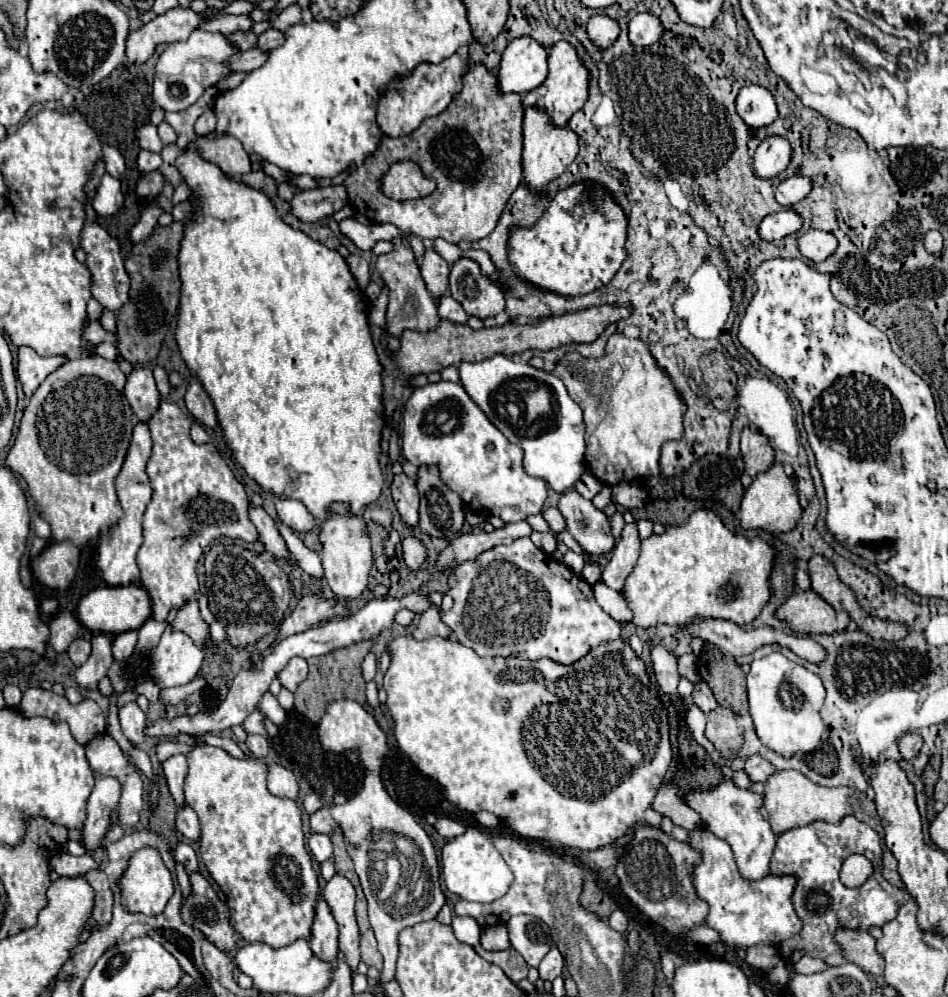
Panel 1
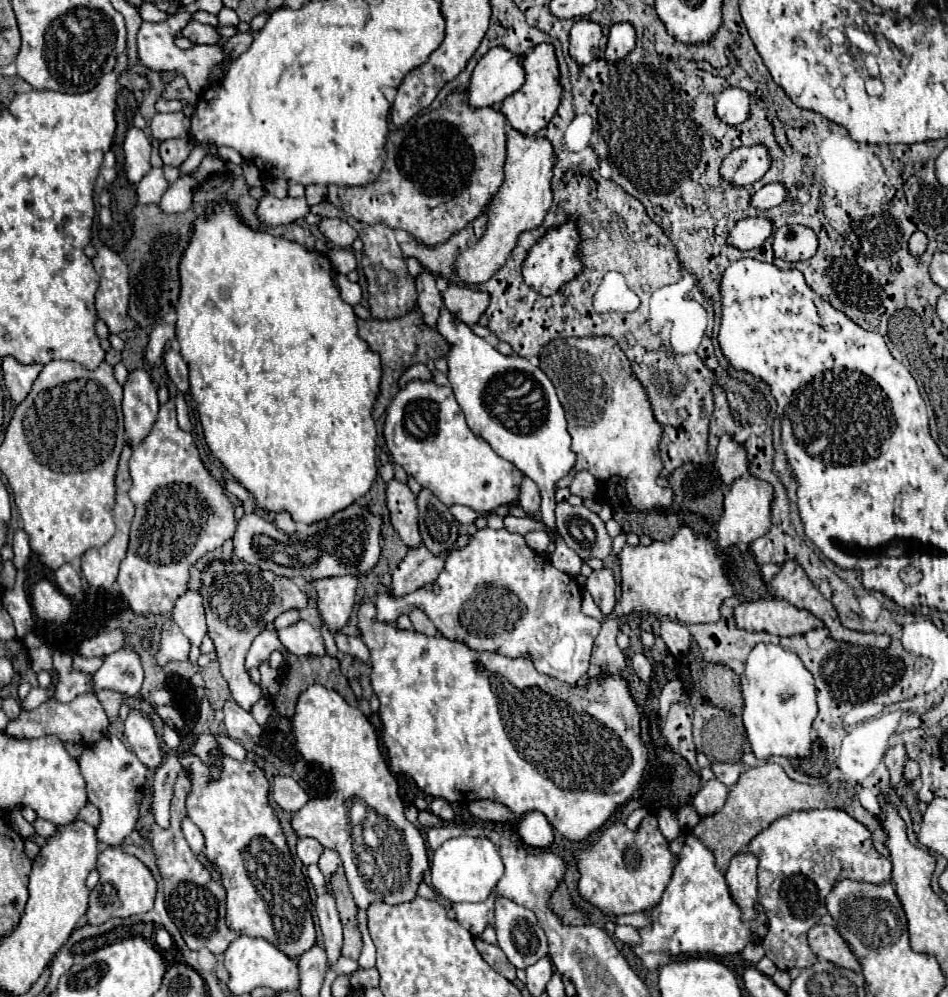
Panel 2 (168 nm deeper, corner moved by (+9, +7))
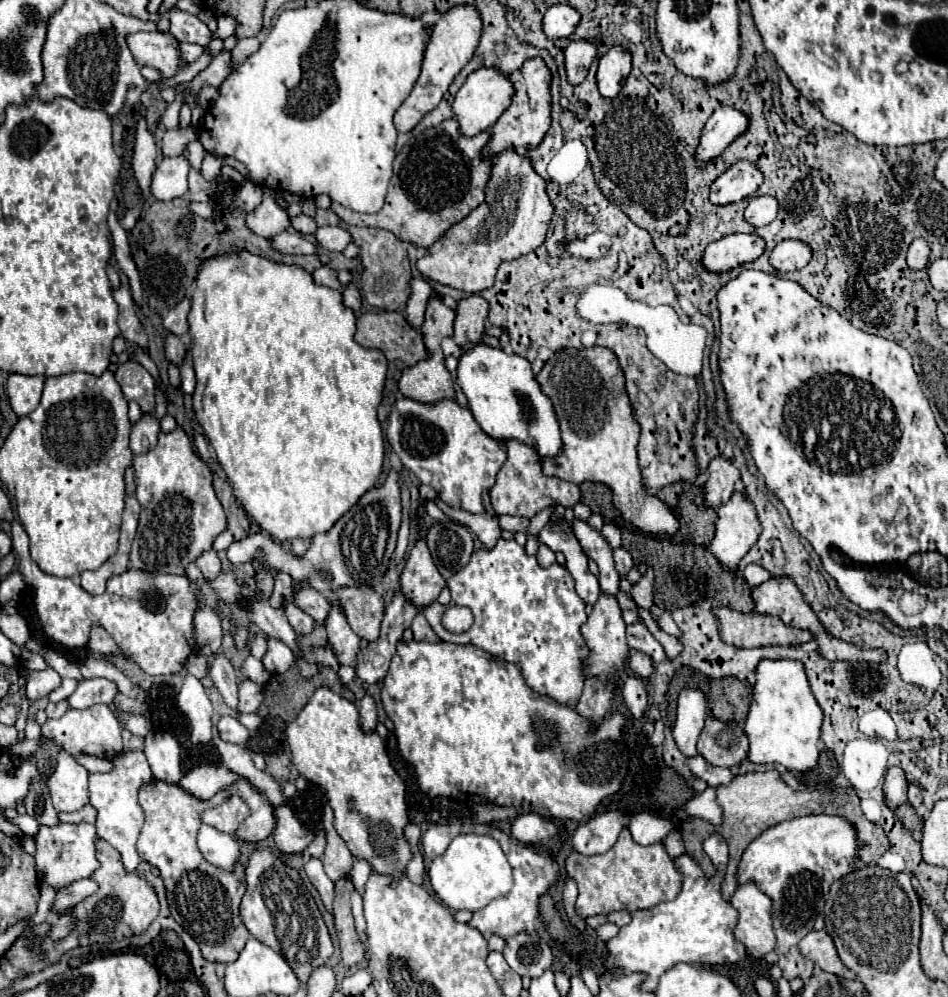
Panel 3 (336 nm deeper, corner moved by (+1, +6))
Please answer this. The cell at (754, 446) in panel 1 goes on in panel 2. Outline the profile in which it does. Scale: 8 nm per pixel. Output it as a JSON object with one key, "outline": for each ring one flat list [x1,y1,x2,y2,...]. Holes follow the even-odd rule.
{"outline":[[729,434,721,436,721,442,717,446,715,466,717,466,719,474,721,474,721,480,729,486,733,480,747,474,747,470,749,470,745,446,735,442,733,436,729,436]]}

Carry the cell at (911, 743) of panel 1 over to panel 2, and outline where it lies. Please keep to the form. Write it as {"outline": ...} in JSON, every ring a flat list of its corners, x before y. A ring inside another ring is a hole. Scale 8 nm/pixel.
{"outline":[[897,744,893,748,887,750,885,754,885,764,889,768,889,774,891,774,891,784,897,788,901,784,901,778,903,778,903,766,905,766,905,746,903,744]]}

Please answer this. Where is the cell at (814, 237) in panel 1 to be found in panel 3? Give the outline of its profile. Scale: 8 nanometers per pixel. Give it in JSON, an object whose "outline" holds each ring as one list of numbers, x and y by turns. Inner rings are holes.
{"outline":[[781,241,769,255,769,263,779,273,803,269,811,259,811,249,801,241]]}

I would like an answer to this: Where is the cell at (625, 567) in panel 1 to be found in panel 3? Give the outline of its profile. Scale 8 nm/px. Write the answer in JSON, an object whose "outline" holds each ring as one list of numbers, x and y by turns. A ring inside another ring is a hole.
{"outline":[[601,593,599,601,593,607,593,613,589,615,587,623,581,627,581,635,585,639,585,645,589,647,589,655,585,659,585,667,583,667,583,677,599,677,603,681,611,681,611,679,619,679,625,671,625,661,627,661,627,639,625,639,625,621,621,617,621,607,617,603,615,597]]}

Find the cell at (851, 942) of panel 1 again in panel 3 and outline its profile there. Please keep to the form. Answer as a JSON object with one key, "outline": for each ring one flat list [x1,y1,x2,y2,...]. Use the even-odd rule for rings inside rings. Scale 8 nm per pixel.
{"outline":[[811,931,809,935,805,935,801,939,801,943,797,947,799,947,801,955,811,959,819,969,833,973,837,977,843,977,843,979,855,979,855,973,849,971,837,957,835,945,825,931]]}

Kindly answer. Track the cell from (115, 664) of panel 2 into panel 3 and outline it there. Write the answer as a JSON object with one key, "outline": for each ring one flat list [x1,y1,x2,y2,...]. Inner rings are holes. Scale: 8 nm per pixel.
{"outline":[[85,679,69,695,67,703,71,709,89,709,97,703,111,703,117,693,117,685,109,679]]}

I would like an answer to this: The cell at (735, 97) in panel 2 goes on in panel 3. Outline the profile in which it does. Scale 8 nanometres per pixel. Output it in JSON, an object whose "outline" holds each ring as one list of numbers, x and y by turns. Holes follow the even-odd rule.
{"outline":[[733,107,717,109,703,127,699,145,695,149,695,159,703,165,711,163,713,159,721,157,725,147,729,147,729,143,733,143,733,139,739,137,745,129,747,117,741,111]]}

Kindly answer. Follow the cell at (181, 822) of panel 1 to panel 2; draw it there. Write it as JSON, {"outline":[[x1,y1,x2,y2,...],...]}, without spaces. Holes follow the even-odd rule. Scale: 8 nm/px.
{"outline":[[183,818,183,822,181,822,181,828,183,828,183,834,185,834,185,840,189,842,189,846,191,846,191,850,195,852,195,854,199,854,199,852,203,852,203,834,201,834,201,830,189,820,189,818]]}

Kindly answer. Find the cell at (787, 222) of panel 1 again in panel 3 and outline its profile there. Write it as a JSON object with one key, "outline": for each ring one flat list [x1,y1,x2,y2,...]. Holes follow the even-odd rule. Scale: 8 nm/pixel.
{"outline":[[733,233,725,235,719,241,709,243,701,257,701,265,709,273,725,273,745,263,753,263,761,257,765,249,765,241,757,235,747,233]]}

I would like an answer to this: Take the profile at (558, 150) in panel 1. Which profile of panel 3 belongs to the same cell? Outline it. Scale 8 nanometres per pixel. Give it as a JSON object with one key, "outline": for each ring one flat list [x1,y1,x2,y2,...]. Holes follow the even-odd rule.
{"outline":[[505,149,493,161,493,171,485,187,485,201,473,209,461,223,455,223,435,243,433,251,419,257,415,267,425,279,455,287,467,293,479,293,493,285,495,271,503,261,517,259,537,249,553,217,553,205,545,191,545,181,533,171,527,157,515,149]]}

